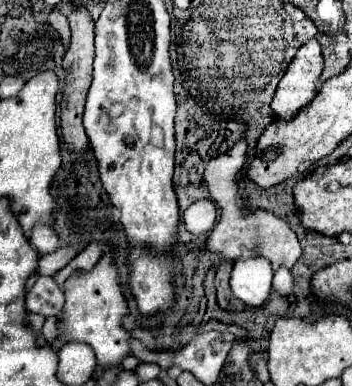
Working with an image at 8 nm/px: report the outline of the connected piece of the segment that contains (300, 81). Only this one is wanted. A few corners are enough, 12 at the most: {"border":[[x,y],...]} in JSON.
{"border":[[307,41],[277,85],[271,109],[293,119],[315,95],[323,71]]}

